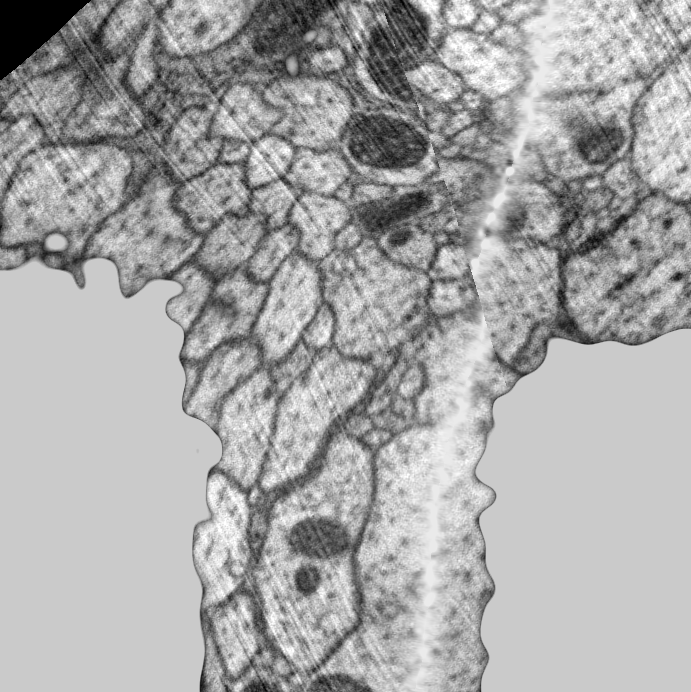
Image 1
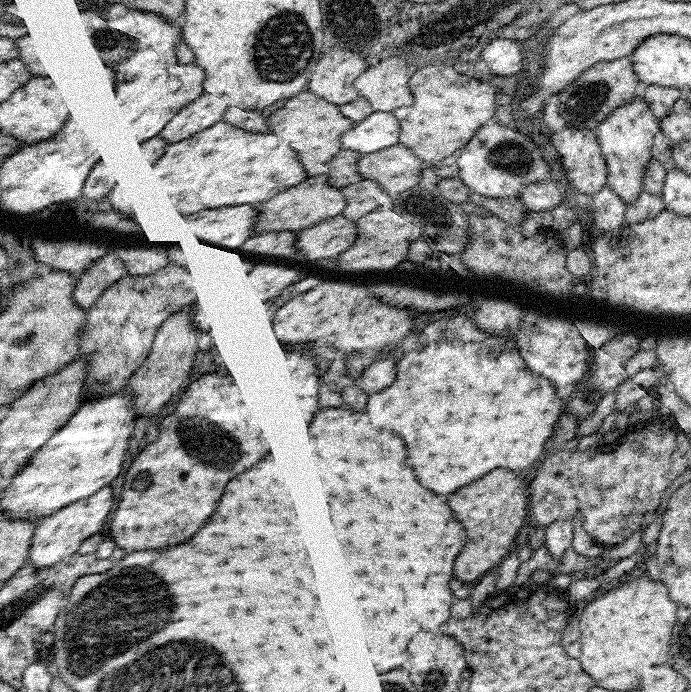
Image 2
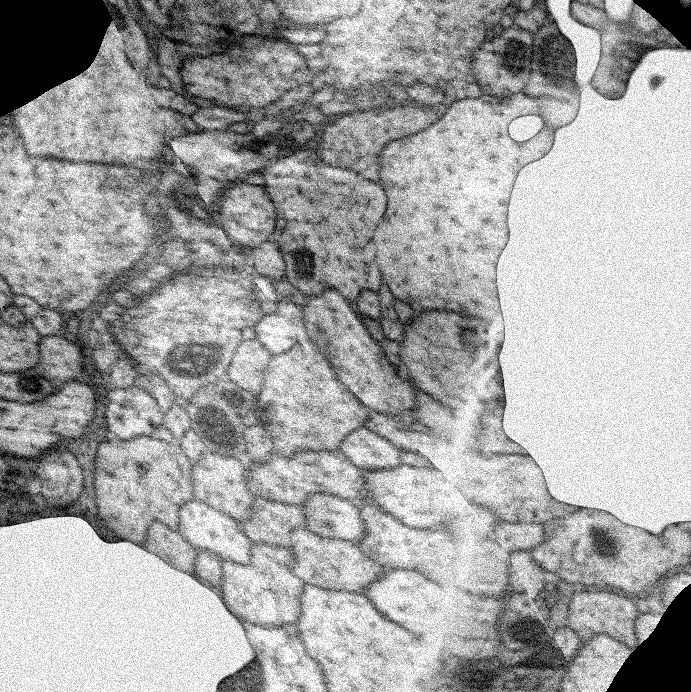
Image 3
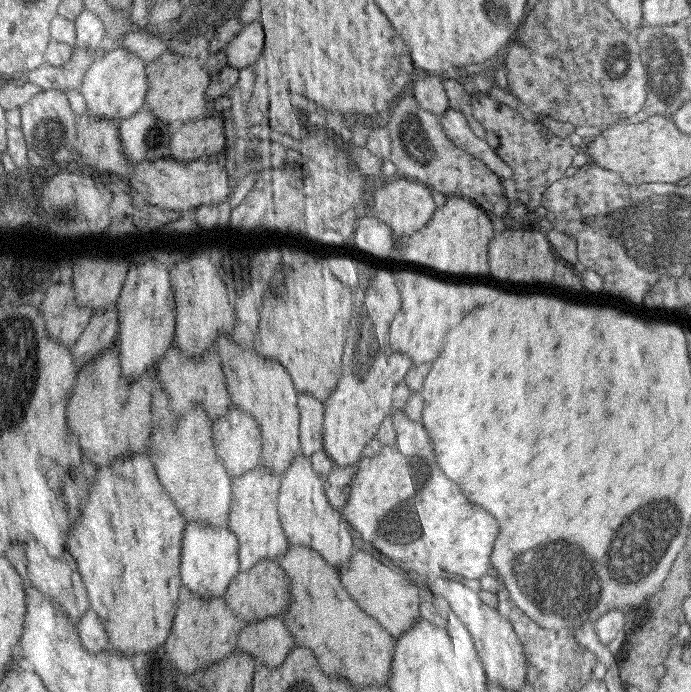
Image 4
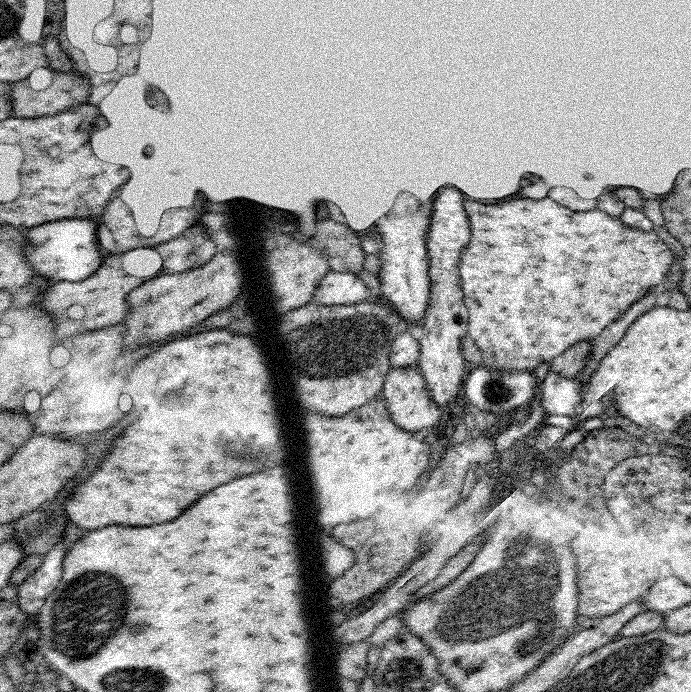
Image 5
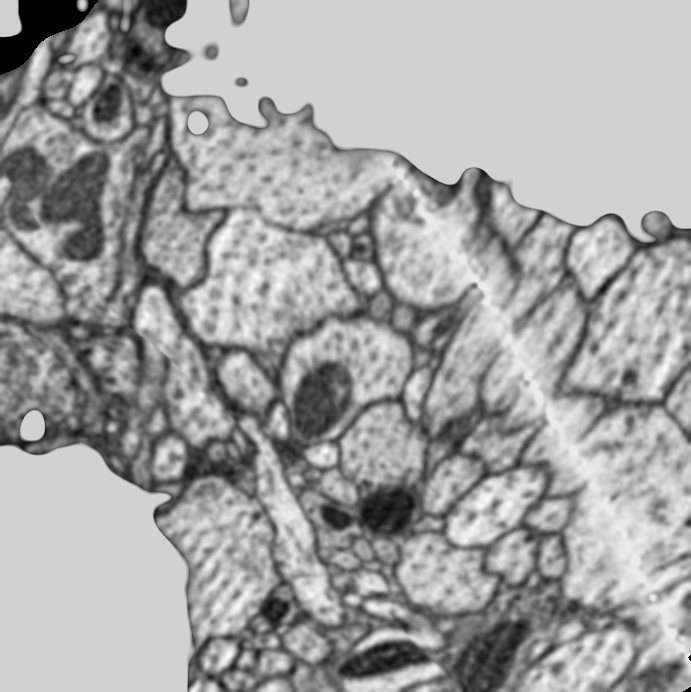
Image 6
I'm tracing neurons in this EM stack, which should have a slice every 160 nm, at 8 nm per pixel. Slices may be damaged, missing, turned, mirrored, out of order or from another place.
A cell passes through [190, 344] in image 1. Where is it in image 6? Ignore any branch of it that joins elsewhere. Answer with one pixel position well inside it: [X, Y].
[540, 254]

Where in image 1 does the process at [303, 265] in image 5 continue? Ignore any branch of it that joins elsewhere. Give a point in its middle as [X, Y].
[381, 301]

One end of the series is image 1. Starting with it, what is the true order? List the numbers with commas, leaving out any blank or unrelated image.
1, 2, 3, 4, 6, 5

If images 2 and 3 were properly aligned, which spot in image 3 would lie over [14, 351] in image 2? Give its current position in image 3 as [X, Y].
[594, 536]

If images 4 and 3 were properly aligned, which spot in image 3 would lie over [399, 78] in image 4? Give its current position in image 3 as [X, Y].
[161, 192]

